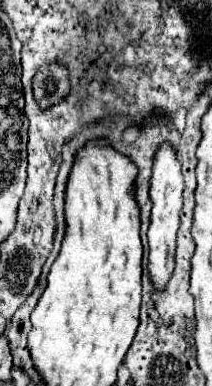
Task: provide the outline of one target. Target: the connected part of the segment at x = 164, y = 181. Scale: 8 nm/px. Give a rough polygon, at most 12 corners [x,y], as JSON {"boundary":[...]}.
{"boundary":[[162,142],[150,178],[148,270],[158,290],[174,270],[182,164]]}

